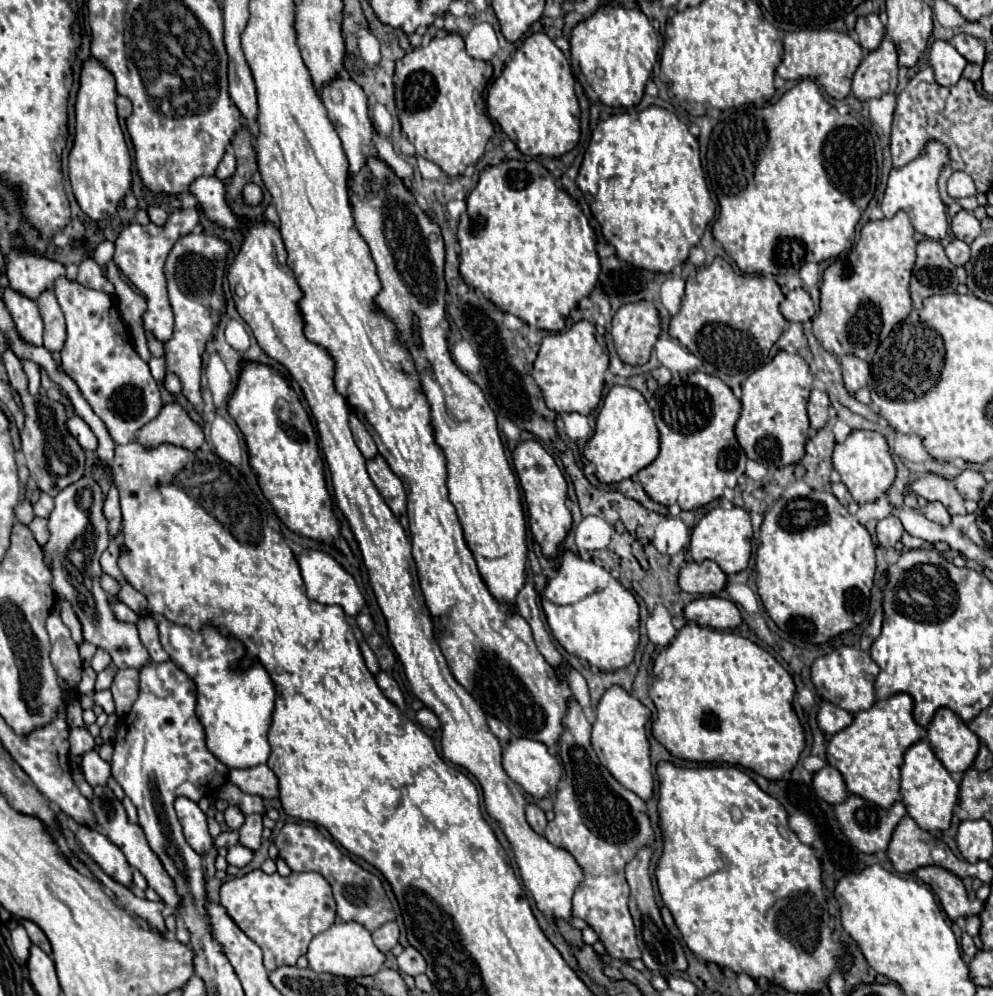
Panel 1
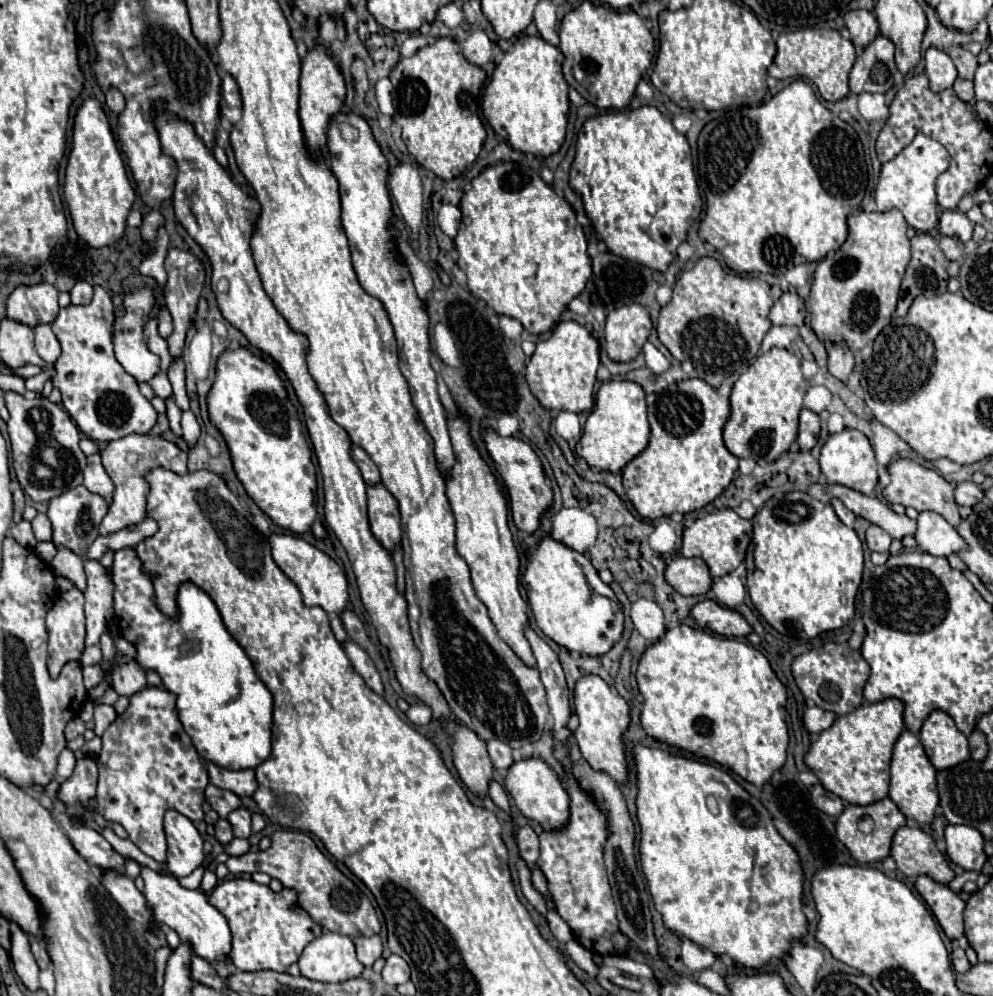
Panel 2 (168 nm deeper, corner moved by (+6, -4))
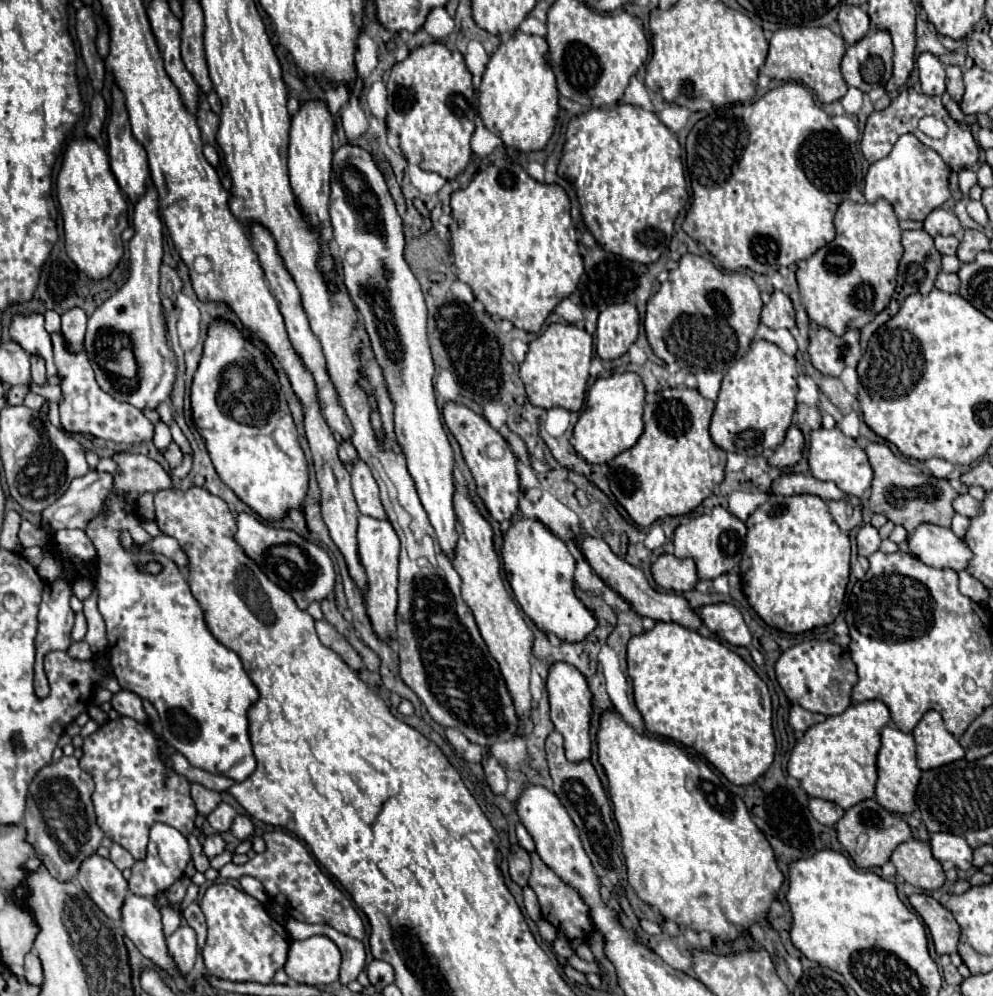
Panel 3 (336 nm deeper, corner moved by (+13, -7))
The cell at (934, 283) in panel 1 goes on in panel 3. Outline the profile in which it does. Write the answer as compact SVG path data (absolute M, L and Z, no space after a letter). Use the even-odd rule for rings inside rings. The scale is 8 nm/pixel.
M917 229L917 231L903 231L903 259L899 261L899 273L897 273L897 287L895 287L895 293L891 297L891 303L875 317L875 321L871 321L865 329L869 333L873 333L879 325L883 325L885 321L889 321L897 311L899 311L899 305L903 303L903 299L907 295L913 295L913 293L921 293L921 295L927 295L931 289L933 289L933 283L941 271L941 255L939 251L935 249L933 245L933 237L925 231L925 229Z

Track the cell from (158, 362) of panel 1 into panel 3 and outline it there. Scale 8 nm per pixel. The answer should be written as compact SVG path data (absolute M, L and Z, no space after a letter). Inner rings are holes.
M159 419L155 421L155 437L153 437L157 449L163 453L163 449L171 443L171 433L169 433L169 427Z

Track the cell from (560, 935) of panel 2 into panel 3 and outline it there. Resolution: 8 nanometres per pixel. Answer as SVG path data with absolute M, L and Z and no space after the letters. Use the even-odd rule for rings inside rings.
M541 918L537 923L537 928L540 936L549 942L553 943L558 937L558 931L546 919Z

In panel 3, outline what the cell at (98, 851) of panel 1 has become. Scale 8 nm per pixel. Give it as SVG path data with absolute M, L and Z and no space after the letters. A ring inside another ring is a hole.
M129 893L121 907L121 927L125 935L135 943L135 947L143 953L143 957L175 975L175 967L167 953L165 937L161 931L161 913L155 907L153 899Z

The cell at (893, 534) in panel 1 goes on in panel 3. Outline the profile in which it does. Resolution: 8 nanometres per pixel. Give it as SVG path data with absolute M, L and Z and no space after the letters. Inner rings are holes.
M869 523L861 525L861 529L859 529L859 533L857 533L857 547L859 547L859 555L869 557L871 553L875 553L875 551L879 549L879 545L881 545L879 531L877 531L873 525L869 525Z

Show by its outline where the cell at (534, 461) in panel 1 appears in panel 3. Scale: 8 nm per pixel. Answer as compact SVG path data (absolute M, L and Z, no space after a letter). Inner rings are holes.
M453 401L447 403L443 409L443 419L449 431L453 433L453 437L457 439L457 443L461 445L463 457L477 483L477 493L483 499L487 511L499 523L511 521L513 515L517 513L517 503L523 495L523 489L521 489L521 479L517 473L517 457L511 451L509 443L481 415L473 413L465 405L459 405Z

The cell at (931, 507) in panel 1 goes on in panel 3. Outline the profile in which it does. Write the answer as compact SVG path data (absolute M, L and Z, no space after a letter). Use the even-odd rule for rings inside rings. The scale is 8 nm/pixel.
M921 523L913 533L909 533L907 545L917 559L937 569L951 567L961 571L971 559L971 549L963 539L959 539L951 529L933 523Z

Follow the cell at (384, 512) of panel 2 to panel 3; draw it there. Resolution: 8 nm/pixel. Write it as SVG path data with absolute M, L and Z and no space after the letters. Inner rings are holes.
M369 515L359 517L359 529L357 529L357 541L359 541L359 555L361 563L367 571L369 589L365 595L365 607L367 615L373 623L375 633L381 639L387 639L389 635L395 637L395 609L397 609L397 559L399 559L399 537L389 521L381 521Z

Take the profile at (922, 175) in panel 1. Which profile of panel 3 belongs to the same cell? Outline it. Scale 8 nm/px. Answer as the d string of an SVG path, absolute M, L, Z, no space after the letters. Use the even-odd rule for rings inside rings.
M907 133L897 139L893 151L887 157L875 161L869 167L863 195L867 203L887 199L893 205L897 219L923 221L935 207L943 205L949 199L949 173L949 167L931 147L923 145L915 135Z

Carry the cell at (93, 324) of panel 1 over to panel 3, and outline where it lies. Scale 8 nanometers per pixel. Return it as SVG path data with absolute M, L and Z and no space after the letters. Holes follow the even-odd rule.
M53 333L53 353L55 353L55 365L57 365L57 377L61 379L61 393L63 401L59 403L61 411L61 425L67 433L89 433L99 439L109 439L117 443L141 443L153 437L153 423L133 405L117 401L109 393L105 393L93 373L91 361L87 357L85 347L77 353L69 351L69 343L65 341L63 333Z

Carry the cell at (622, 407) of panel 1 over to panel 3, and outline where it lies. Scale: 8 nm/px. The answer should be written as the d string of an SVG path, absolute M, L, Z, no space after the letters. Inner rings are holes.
M617 373L611 377L597 379L587 395L587 407L573 431L575 451L593 465L603 465L615 459L619 453L631 449L643 435L643 405L645 387L635 373Z

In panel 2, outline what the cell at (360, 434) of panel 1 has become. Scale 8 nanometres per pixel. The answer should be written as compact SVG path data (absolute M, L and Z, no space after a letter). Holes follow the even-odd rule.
M352 446L352 458L354 458L354 462L358 464L358 468L360 468L362 478L364 478L366 484L370 484L370 486L380 484L380 472L378 472L378 466L370 460L370 456L368 456L360 446Z

